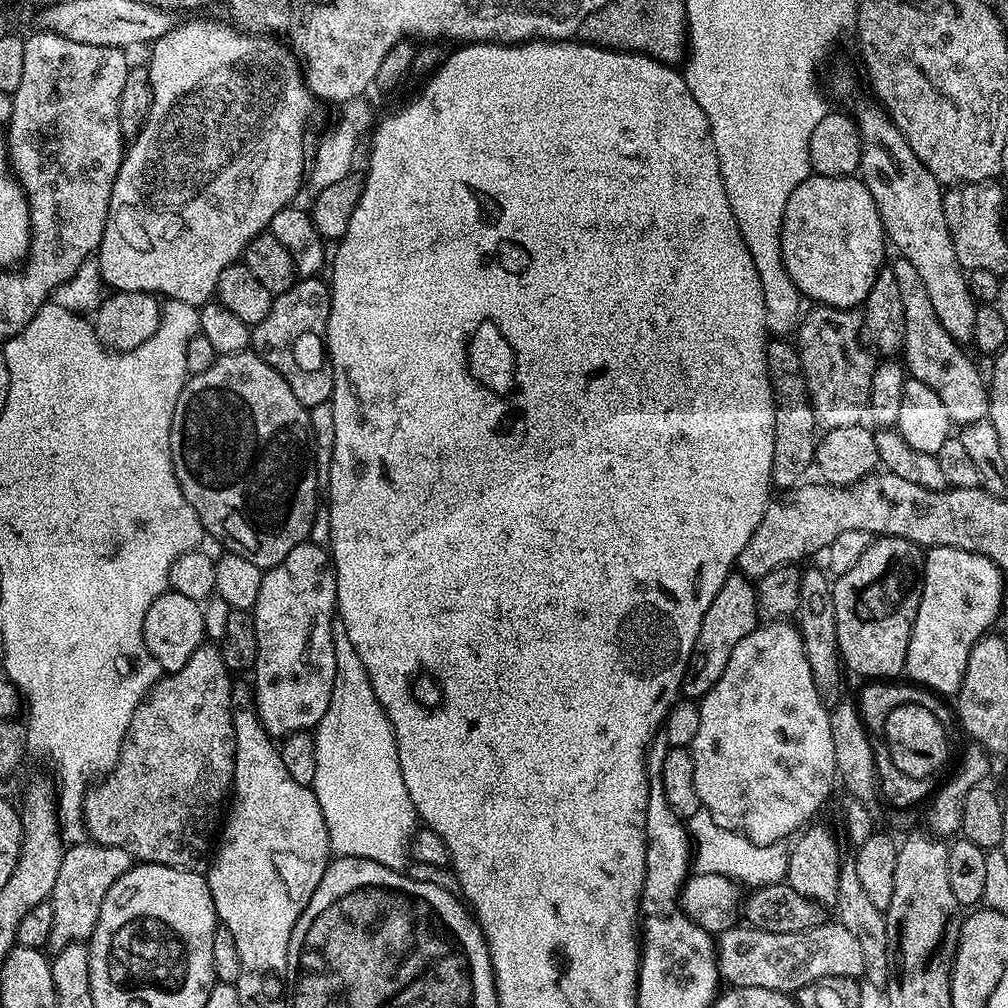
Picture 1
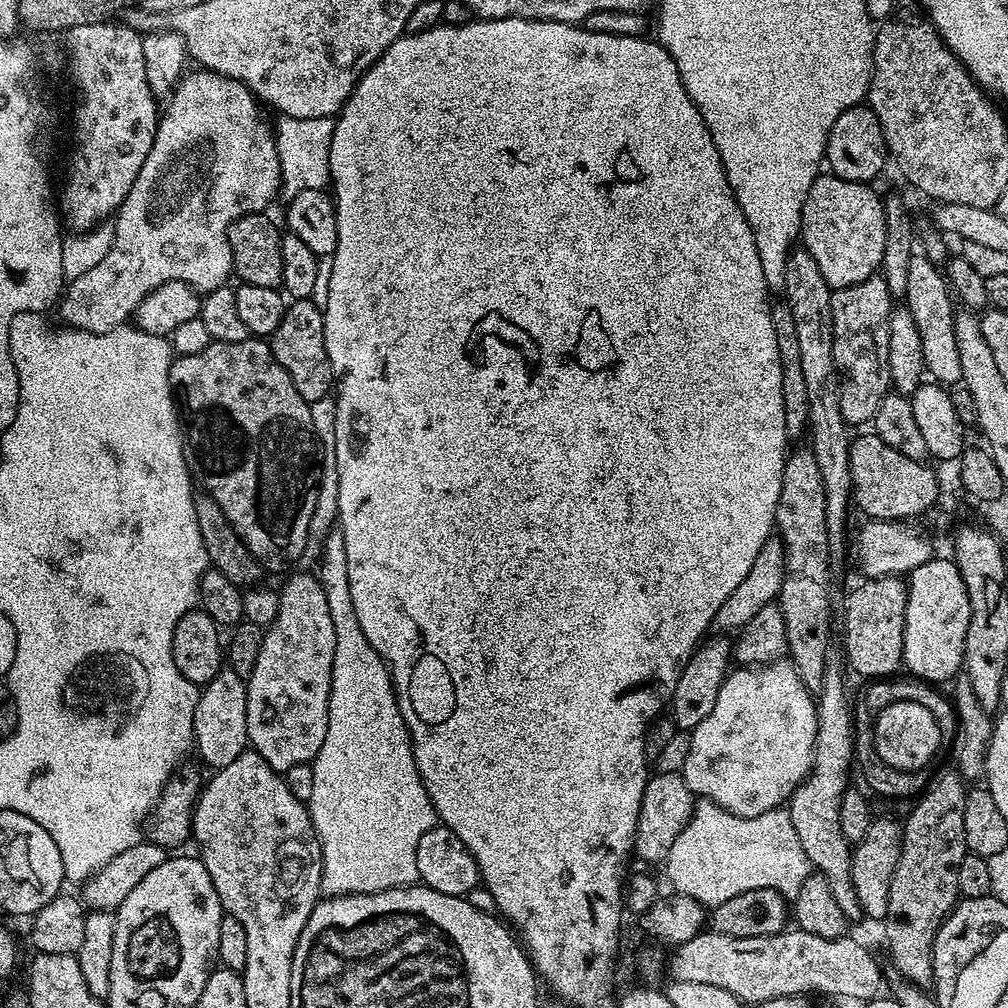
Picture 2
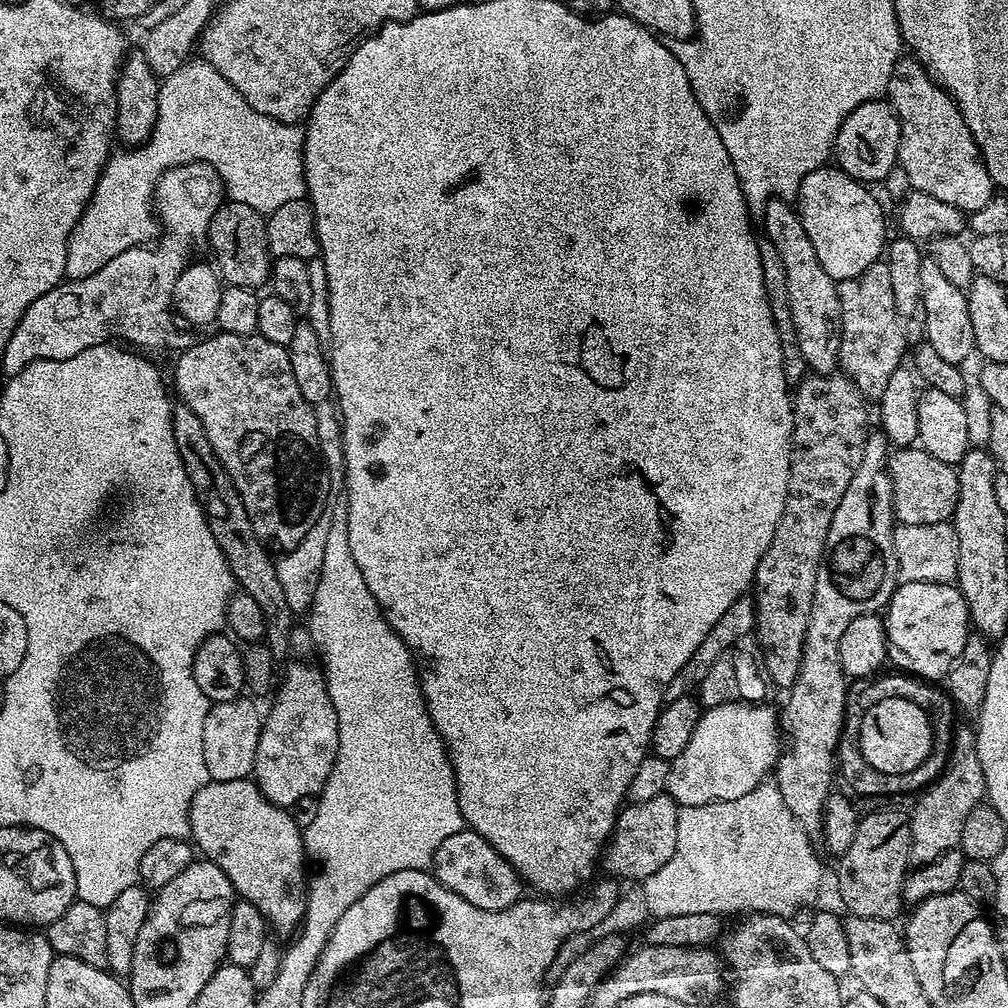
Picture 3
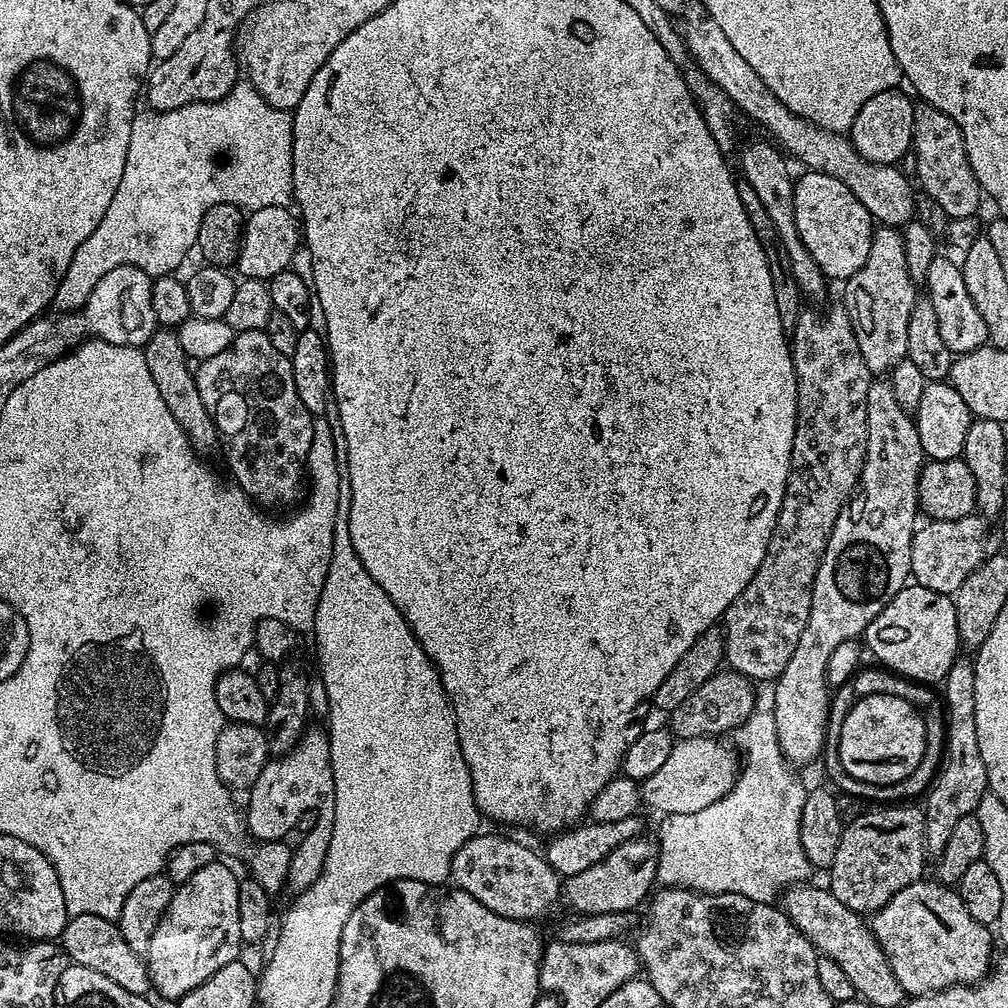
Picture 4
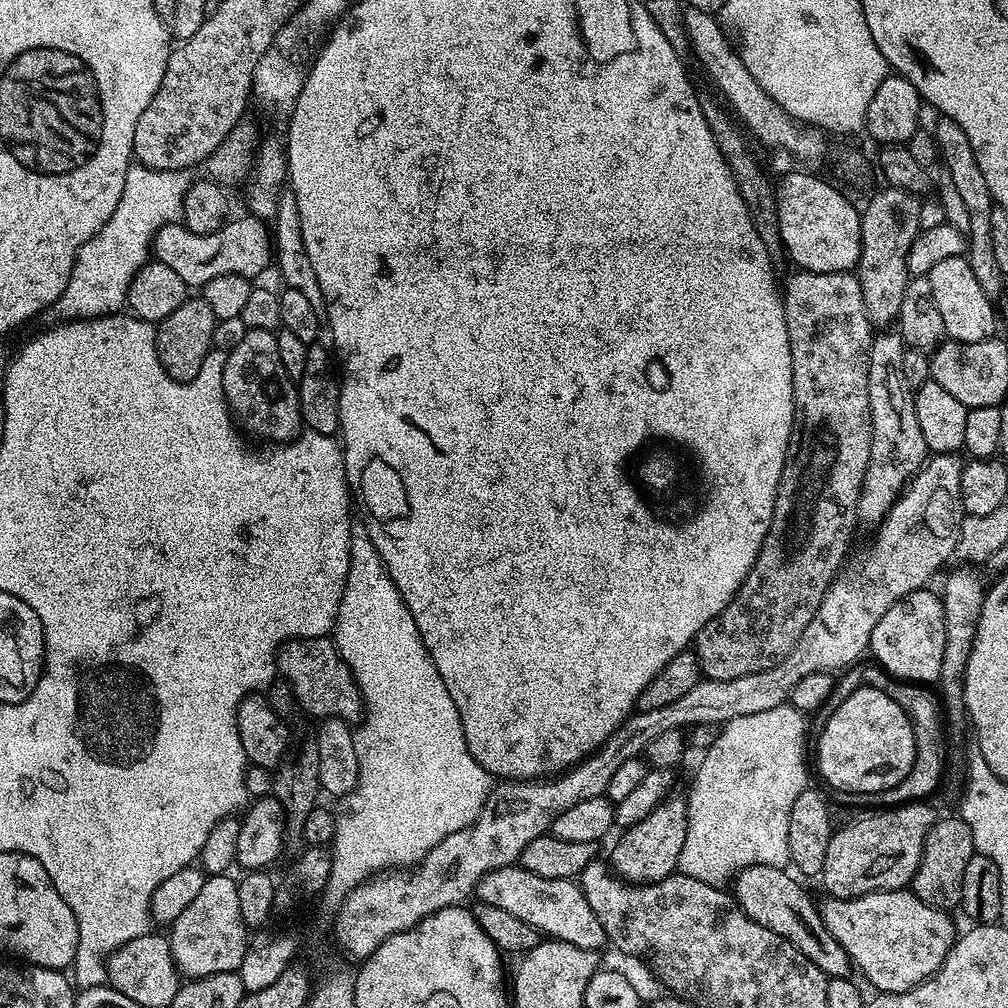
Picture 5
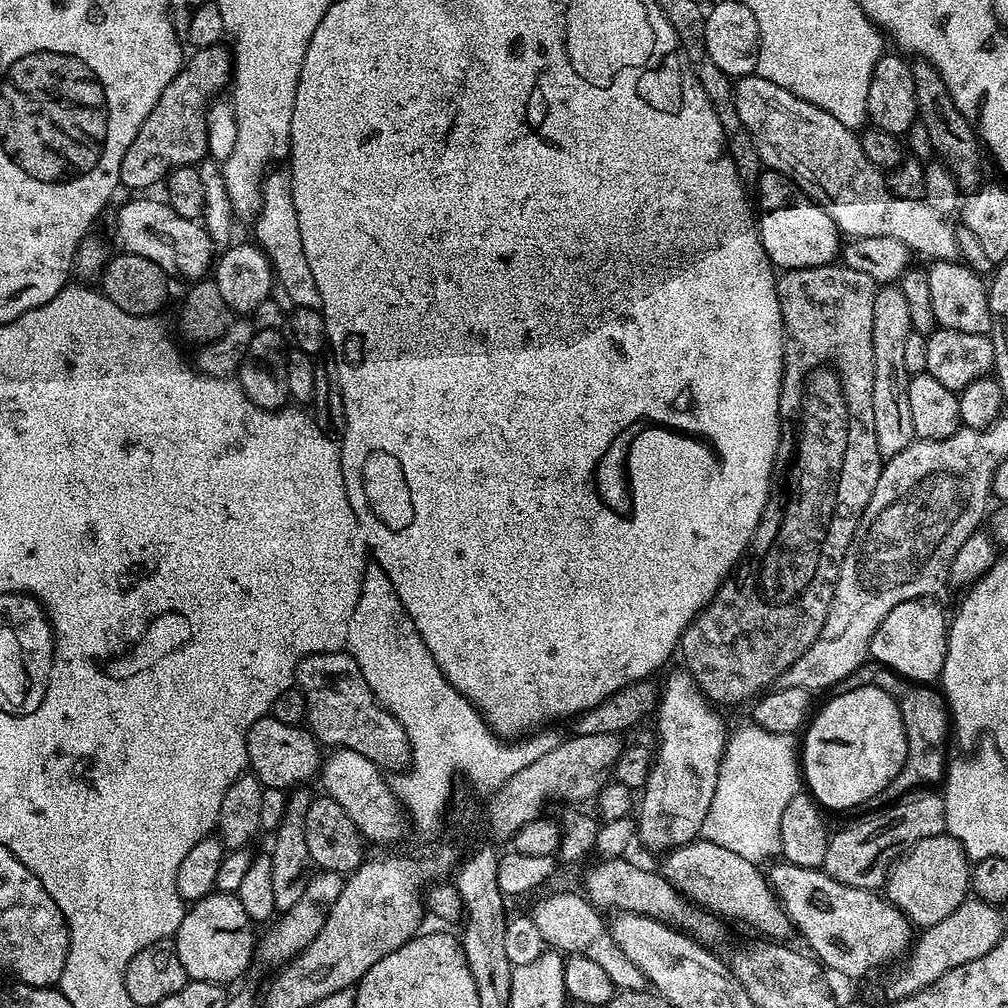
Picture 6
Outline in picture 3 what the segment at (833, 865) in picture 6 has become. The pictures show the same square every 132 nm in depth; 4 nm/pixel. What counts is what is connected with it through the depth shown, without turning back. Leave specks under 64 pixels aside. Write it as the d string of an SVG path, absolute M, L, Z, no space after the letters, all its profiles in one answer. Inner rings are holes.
M872 812L861 815L860 825L854 834L854 842L850 842L850 850L838 857L840 869L836 872L836 888L840 891L840 900L853 916L862 918L878 918L895 921L904 903L904 875L908 872L908 855L912 845L910 820L900 812Z

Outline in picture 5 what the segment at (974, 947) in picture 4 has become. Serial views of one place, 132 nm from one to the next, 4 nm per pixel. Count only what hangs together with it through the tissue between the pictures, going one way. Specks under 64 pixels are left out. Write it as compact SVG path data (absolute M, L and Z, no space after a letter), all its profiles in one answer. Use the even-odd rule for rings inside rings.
M897 890L894 892L871 892L858 898L849 900L825 899L825 904L819 905L826 930L834 934L834 938L846 950L849 961L860 967L860 972L876 987L877 993L905 992L916 988L942 966L948 957L948 951L958 939L958 931L952 925L952 920L943 908L928 905L922 898L911 890Z

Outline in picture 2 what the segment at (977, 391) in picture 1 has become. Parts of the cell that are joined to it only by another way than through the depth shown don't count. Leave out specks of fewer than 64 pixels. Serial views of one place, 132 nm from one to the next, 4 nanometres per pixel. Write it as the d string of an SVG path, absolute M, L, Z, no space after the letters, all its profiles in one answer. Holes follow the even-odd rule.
M926 254L912 255L902 300L910 314L914 314L914 326L918 326L918 334L922 337L922 354L927 375L937 384L959 385L962 381L962 365L958 359L958 342L954 338L957 309L952 308L954 294L937 261Z

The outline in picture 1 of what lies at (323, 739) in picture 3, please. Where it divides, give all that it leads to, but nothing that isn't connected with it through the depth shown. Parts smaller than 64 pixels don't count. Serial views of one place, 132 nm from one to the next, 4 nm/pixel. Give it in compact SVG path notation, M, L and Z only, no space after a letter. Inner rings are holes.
M313 542L294 546L278 566L267 569L251 609L258 630L254 699L262 726L274 738L315 729L334 690L332 621L336 610L336 569L327 551Z

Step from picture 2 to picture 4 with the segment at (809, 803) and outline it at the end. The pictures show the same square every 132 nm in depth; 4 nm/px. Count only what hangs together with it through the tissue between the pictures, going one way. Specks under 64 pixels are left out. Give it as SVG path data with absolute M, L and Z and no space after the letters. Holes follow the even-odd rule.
M876 378L873 379L870 390L866 394L866 430L868 437L866 438L866 458L864 465L860 471L860 481L856 483L856 491L852 497L844 503L844 509L838 514L838 522L834 522L834 530L828 539L828 545L824 551L822 562L818 566L818 574L814 578L814 586L812 587L812 601L810 602L810 618L806 622L806 626L802 630L802 638L798 638L798 646L794 650L794 654L790 658L790 662L786 662L786 670L781 676L777 676L774 681L776 689L772 692L772 704L770 711L774 714L774 726L778 730L778 742L784 751L784 757L793 765L808 764L812 759L819 757L824 751L824 735L826 734L828 724L828 708L830 699L830 689L828 679L826 678L826 662L830 662L830 654L834 654L834 646L847 640L856 640L863 637L864 631L870 626L870 622L885 606L897 596L901 590L909 583L912 567L910 566L910 550L912 549L912 534L918 527L918 501L916 499L916 487L920 481L920 469L926 463L926 457L922 450L922 442L918 442L918 430L916 429L916 421L906 410L902 410L902 406L898 406L898 398L894 398L894 386L891 379Z

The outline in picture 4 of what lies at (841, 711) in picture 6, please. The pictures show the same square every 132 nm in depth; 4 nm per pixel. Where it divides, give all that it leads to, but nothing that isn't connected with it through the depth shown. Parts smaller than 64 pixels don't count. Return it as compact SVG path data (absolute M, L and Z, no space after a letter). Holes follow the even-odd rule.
M870 694L857 700L842 725L842 738L838 745L838 754L846 774L851 778L861 779L862 782L876 784L893 784L914 774L914 770L922 762L925 750L926 726L919 708L894 694Z

